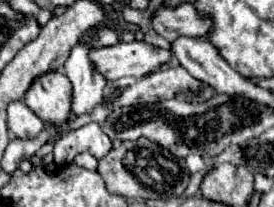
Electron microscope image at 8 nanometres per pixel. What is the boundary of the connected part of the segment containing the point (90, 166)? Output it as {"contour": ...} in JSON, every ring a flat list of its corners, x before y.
{"contour":[[82,152,74,158,74,163,79,167,94,171,97,169,98,160,88,152]]}

